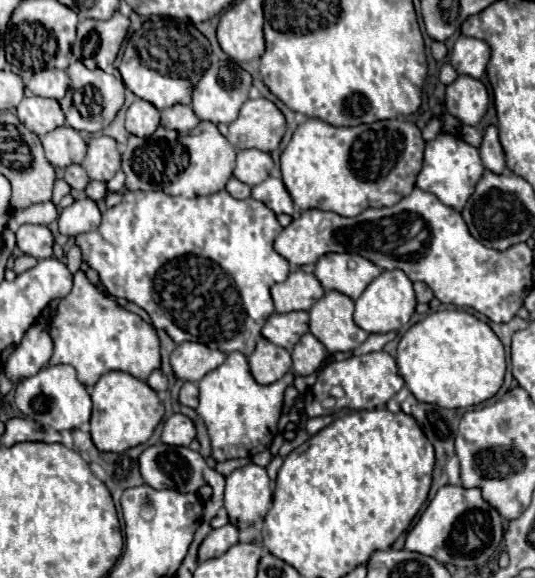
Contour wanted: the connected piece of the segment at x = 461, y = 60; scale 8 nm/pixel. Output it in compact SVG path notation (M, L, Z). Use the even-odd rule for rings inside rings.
M460 36L454 44L450 64L456 68L458 74L468 74L480 78L486 72L490 62L490 46L484 40Z

